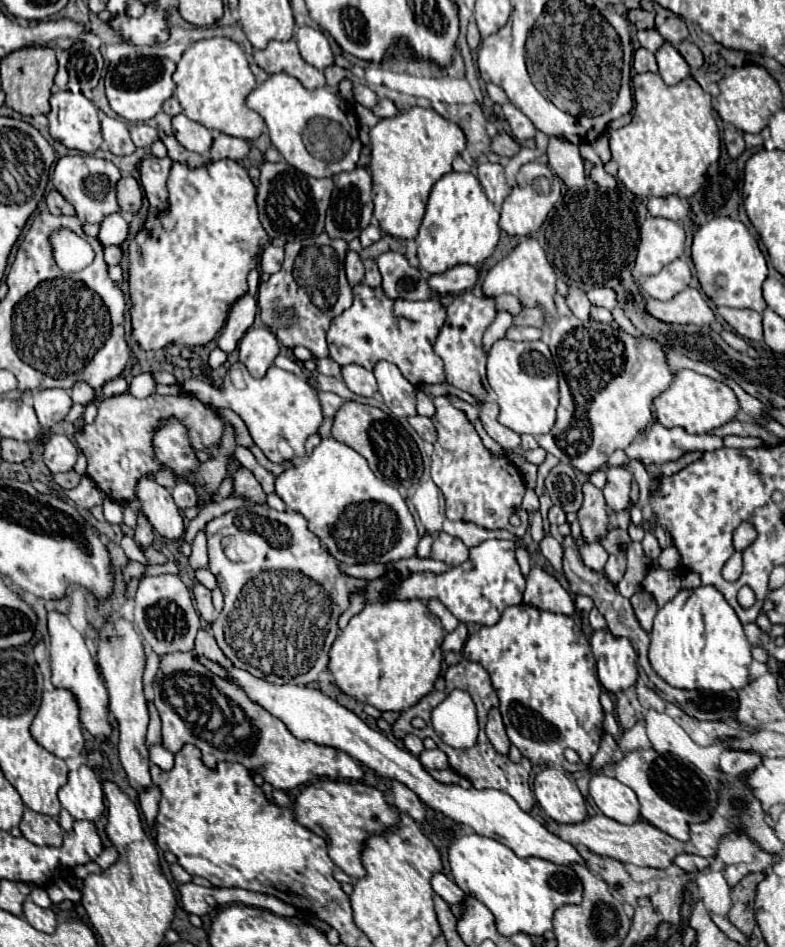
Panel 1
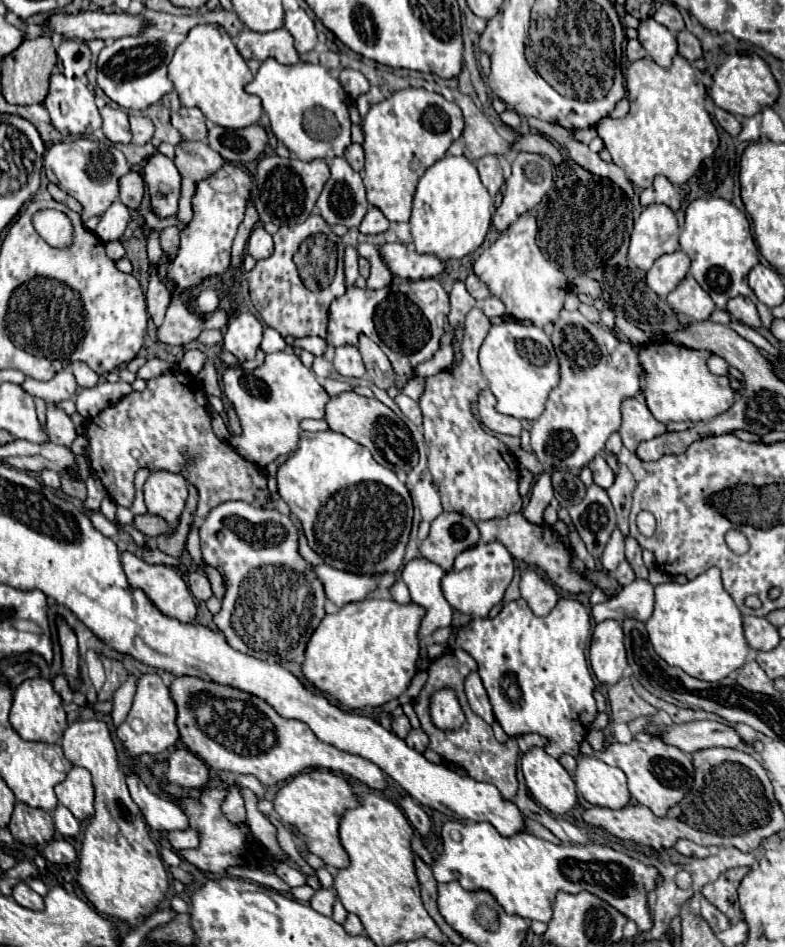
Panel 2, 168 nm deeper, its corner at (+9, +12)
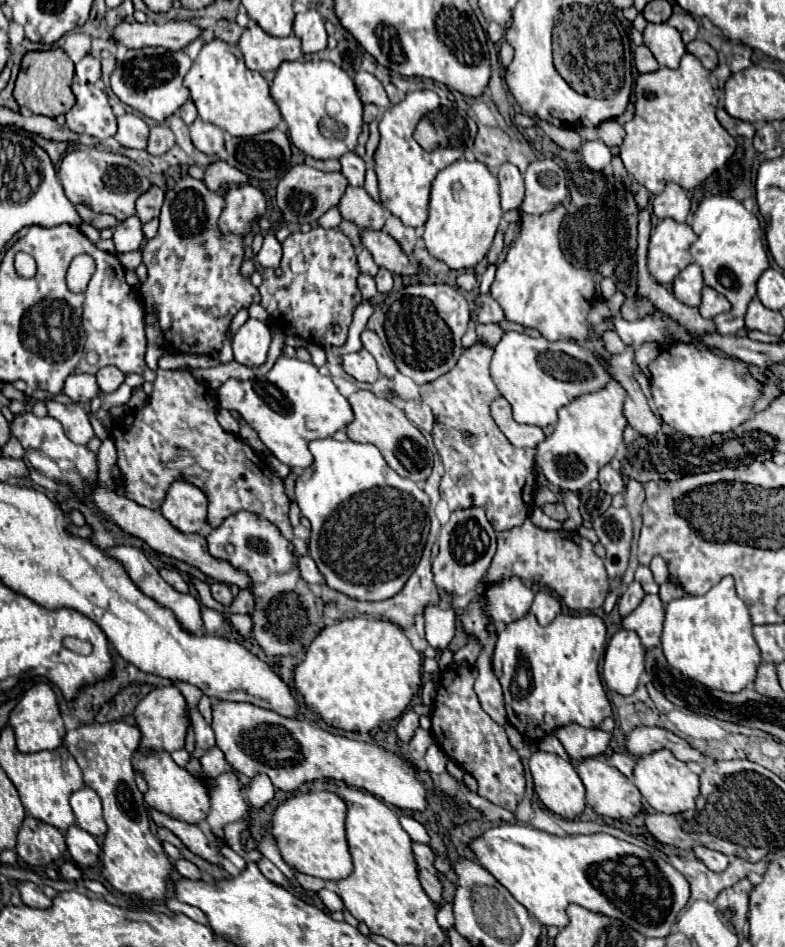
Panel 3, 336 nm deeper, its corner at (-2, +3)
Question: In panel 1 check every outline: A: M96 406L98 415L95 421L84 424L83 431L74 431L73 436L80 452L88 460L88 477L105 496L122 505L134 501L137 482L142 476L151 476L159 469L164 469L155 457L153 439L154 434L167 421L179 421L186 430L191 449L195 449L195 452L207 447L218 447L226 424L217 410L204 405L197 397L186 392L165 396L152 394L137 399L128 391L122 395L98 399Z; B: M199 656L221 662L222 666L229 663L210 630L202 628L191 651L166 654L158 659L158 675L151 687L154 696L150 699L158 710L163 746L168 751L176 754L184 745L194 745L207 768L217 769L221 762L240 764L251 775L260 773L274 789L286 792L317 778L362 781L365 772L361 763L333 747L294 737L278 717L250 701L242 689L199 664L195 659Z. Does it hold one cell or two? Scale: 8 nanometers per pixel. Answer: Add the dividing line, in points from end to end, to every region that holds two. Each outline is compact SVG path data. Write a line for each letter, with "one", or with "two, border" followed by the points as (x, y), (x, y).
A: one
B: one

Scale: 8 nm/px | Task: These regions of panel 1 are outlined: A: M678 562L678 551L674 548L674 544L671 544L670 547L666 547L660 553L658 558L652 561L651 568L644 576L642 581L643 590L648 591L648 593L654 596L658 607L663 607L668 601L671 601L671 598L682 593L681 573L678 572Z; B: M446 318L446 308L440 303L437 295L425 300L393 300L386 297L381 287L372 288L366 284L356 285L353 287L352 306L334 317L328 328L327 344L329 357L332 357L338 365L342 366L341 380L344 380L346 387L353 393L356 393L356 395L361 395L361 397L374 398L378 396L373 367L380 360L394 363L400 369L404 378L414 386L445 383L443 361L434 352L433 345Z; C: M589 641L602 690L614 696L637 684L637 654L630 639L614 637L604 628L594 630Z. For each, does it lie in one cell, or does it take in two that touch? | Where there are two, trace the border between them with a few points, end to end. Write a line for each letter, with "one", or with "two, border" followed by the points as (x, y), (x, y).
A: two, border (652, 565), (665, 569), (677, 571)
B: two, border (342, 367), (345, 364), (355, 363), (372, 370)
C: one

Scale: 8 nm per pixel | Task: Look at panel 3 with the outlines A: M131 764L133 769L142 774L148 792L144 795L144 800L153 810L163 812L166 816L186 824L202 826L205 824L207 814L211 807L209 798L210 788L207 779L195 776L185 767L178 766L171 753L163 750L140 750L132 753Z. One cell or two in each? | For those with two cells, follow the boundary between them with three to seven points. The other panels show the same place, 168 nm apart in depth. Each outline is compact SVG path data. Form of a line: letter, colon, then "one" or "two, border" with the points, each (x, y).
A: one

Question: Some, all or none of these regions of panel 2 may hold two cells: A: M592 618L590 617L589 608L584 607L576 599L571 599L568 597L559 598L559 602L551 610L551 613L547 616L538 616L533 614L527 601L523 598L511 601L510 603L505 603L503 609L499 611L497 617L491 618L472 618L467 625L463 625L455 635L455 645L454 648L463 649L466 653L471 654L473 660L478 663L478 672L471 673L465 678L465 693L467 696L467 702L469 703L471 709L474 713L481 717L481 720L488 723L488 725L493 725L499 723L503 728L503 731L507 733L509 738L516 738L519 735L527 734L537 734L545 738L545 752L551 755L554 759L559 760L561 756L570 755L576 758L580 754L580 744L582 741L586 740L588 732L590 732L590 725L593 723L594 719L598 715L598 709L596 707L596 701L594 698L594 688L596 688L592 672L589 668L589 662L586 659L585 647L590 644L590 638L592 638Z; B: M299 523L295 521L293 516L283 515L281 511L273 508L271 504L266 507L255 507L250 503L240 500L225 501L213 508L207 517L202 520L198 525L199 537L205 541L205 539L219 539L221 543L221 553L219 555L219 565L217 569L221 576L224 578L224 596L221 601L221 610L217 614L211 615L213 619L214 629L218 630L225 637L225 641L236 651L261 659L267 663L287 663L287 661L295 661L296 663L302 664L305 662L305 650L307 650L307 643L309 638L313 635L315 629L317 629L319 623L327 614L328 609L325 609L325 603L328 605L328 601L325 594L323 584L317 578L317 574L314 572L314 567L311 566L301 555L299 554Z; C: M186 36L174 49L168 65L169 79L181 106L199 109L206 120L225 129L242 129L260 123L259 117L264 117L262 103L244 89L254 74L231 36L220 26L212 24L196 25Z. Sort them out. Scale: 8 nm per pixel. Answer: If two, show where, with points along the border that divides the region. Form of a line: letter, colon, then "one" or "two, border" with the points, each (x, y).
A: two, border (478, 672), (487, 697), (496, 721)
B: one
C: one

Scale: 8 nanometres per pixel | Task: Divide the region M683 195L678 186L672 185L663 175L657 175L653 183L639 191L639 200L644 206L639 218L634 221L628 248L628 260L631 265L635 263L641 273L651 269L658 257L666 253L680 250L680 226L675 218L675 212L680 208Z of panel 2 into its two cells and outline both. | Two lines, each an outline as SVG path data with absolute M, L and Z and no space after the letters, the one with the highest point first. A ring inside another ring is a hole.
M657 175L649 187L639 191L642 206L662 204L667 205L674 212L680 208L682 199L680 187L672 185L663 175Z
M654 204L644 206L639 218L634 221L631 231L628 248L629 263L631 265L635 263L639 269L642 269L641 273L645 274L646 271L651 269L658 257L680 250L680 230L680 226L675 218L675 212L667 205Z

